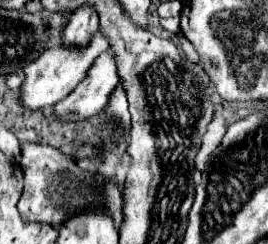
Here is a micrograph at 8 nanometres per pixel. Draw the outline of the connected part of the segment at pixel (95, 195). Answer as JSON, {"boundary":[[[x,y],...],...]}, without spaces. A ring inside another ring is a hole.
{"boundary":[[[22,143],[20,167],[24,171],[24,193],[18,201],[18,211],[24,221],[46,221],[52,227],[58,227],[64,219],[88,209],[92,203],[96,203],[96,199],[100,199],[94,173],[82,171],[58,149],[38,143]]]}

